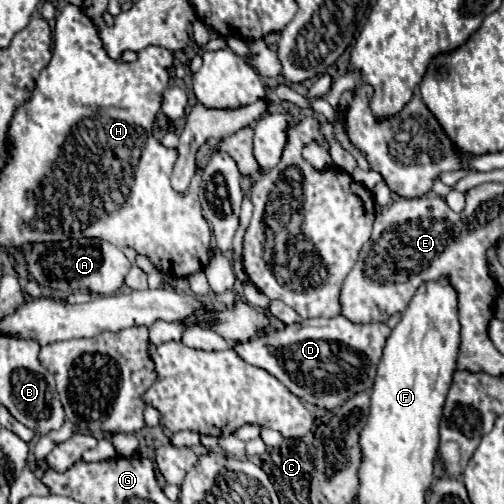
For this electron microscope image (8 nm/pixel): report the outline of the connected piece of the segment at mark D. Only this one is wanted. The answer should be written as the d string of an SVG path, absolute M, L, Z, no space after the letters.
M344 316L310 318L304 320L304 324L260 334L244 344L238 342L234 344L234 350L248 364L276 376L300 400L332 410L356 392L372 388L388 336L390 328L386 324L354 324Z

